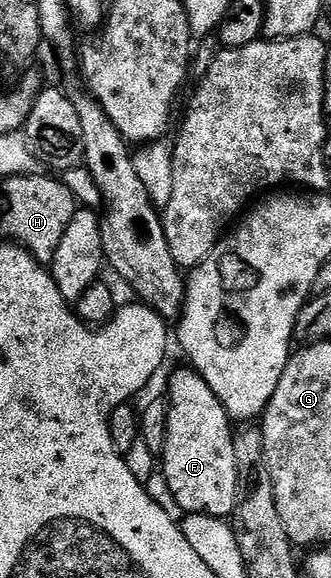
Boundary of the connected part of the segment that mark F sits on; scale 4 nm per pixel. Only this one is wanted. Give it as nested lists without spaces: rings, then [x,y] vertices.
[[[184,367],[185,369],[177,369],[169,377],[169,397],[167,396],[167,404],[169,406],[169,418],[167,419],[167,439],[165,440],[165,452],[160,454],[159,461],[163,466],[163,473],[165,469],[165,485],[169,488],[169,493],[173,496],[173,501],[182,509],[182,514],[188,515],[190,513],[198,513],[199,515],[209,515],[211,517],[220,517],[222,519],[229,519],[234,516],[237,507],[237,460],[235,459],[235,443],[233,442],[235,436],[234,426],[231,424],[229,419],[229,412],[223,407],[223,403],[219,403],[219,399],[215,395],[215,391],[211,391],[211,387],[207,387],[207,379],[203,379],[199,374],[197,374],[196,369],[192,367]]]

